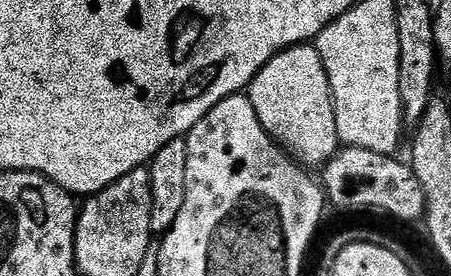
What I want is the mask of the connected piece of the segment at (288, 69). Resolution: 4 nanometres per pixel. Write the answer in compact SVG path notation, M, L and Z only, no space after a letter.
M311 43L296 44L266 62L248 85L246 94L268 135L305 169L323 169L341 147L328 75Z

